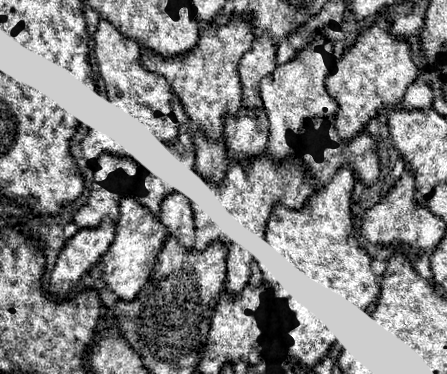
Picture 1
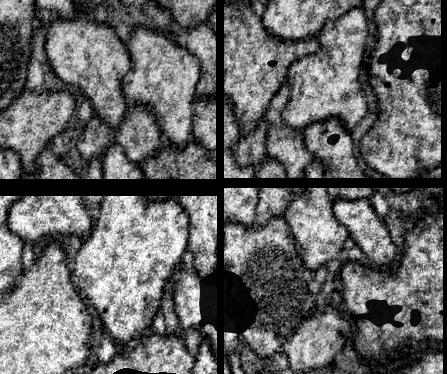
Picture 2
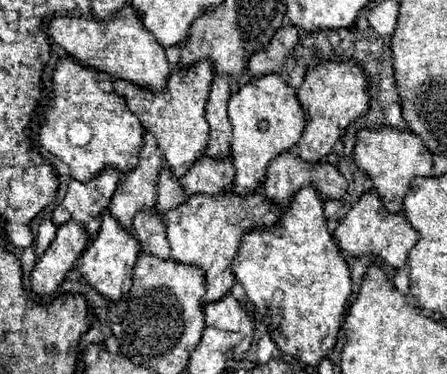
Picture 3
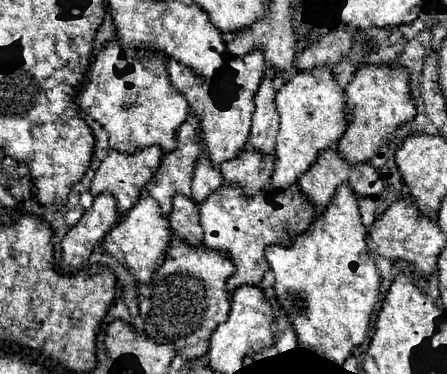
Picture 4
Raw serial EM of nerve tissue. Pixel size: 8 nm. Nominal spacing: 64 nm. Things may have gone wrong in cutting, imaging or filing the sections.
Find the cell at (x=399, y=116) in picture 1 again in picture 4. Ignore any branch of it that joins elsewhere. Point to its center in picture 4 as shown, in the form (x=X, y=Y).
(x=430, y=165)

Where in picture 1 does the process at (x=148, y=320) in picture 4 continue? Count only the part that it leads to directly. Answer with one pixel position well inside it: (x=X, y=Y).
(x=169, y=321)

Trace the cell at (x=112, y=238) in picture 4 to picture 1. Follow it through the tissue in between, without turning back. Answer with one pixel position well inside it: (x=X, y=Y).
(x=128, y=264)

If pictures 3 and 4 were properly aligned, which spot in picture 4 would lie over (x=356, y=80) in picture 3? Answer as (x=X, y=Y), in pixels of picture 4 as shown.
(x=407, y=75)

